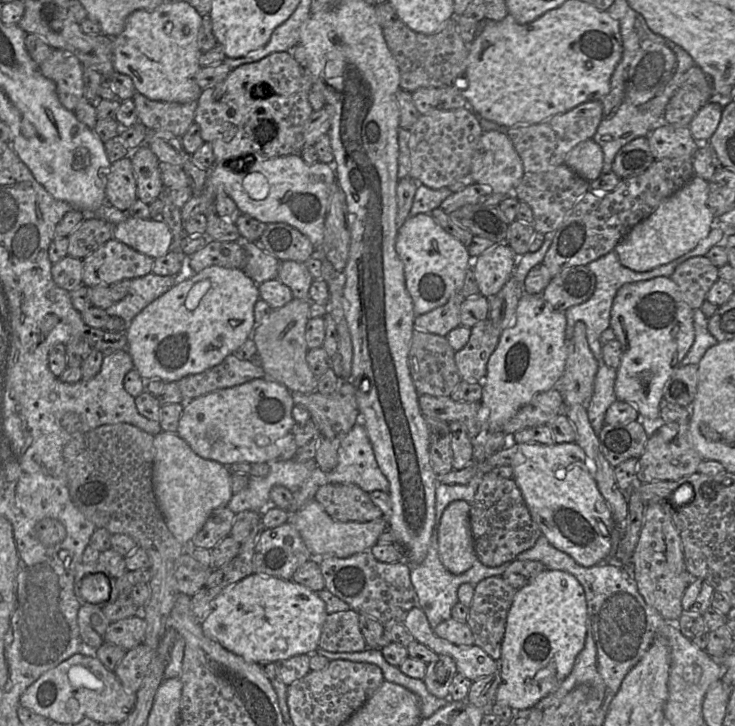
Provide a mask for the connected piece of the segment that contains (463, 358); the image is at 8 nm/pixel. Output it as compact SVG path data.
M489 318L471 328L467 344L454 355L462 380L476 383L485 377L488 360L497 347L502 331Z

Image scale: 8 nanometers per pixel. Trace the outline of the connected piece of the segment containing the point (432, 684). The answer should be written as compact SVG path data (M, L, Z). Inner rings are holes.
M439 655L438 659L427 665L424 683L428 691L438 698L449 698L450 687L458 669L454 659Z

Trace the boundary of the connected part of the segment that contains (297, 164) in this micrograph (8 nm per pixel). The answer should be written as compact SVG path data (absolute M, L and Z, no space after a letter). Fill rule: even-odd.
M300 154L256 160L247 169L240 169L240 158L232 160L231 163L237 168L231 168L229 164L215 163L208 170L201 195L192 196L181 208L182 220L185 222L200 213L207 216L214 211L216 194L225 192L241 213L266 224L282 222L299 230L309 238L320 259L325 217L331 193L337 185L333 164L317 161L308 165Z

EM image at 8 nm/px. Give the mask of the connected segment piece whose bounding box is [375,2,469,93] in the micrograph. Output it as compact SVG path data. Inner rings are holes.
M389 2L375 6L378 23L386 44L400 72L400 88L413 93L420 87L443 88L464 75L467 67L469 45L458 33L458 22L450 20L444 28L431 35L412 31L398 17Z

